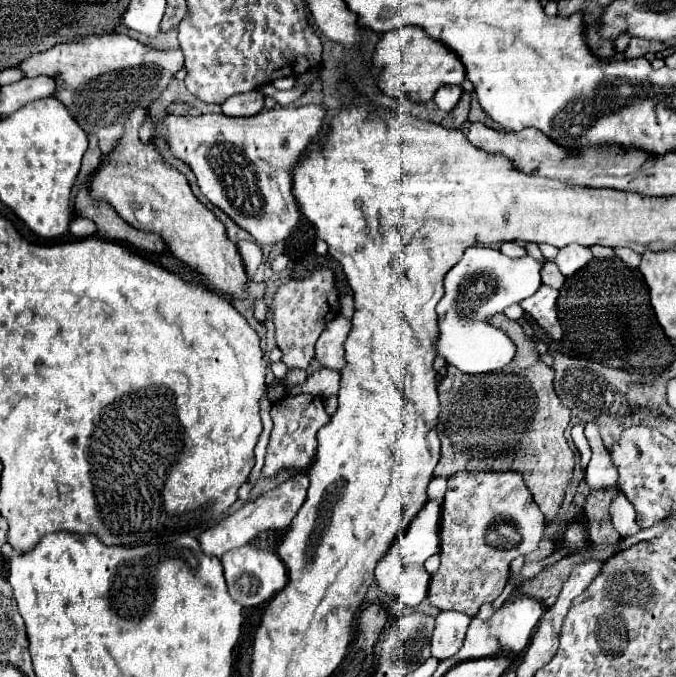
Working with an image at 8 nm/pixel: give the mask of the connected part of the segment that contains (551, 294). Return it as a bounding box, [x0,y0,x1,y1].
[519,285,563,341]

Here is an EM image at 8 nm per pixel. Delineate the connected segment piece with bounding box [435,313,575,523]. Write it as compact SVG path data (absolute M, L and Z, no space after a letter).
M497 313L487 319L491 325L503 329L507 337L513 341L517 353L511 359L509 365L505 365L501 371L489 373L489 375L469 375L463 371L447 369L447 377L439 383L439 401L441 401L441 413L439 413L439 441L441 441L441 459L435 467L435 477L449 477L455 471L461 469L479 469L487 459L497 457L511 457L511 469L521 473L535 503L545 515L545 521L551 523L557 515L561 501L565 497L565 487L569 483L569 477L575 467L575 455L569 449L563 431L569 425L569 409L559 401L553 389L553 369L545 363L537 361L537 351L533 345L533 339L527 339L521 325L517 321L507 319L503 313Z

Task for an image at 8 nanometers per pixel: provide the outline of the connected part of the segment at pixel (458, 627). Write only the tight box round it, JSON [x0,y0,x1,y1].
[431,611,471,659]

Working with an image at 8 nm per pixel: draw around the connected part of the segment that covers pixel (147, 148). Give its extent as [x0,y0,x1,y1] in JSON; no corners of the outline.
[91,107,247,297]

